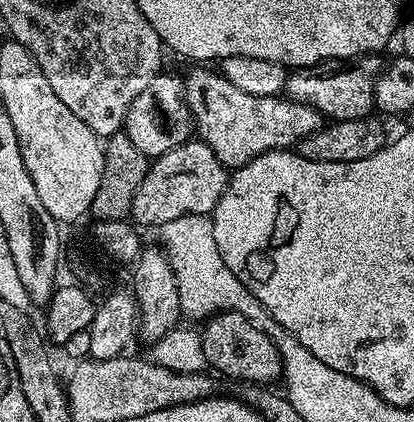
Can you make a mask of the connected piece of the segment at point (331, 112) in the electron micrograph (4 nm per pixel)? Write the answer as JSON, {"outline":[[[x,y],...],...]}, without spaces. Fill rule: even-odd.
{"outline":[[[369,54],[356,56],[353,60],[325,60],[323,64],[314,64],[311,68],[289,71],[284,92],[287,99],[318,110],[321,117],[332,122],[371,117],[376,102],[374,86],[382,71],[380,59],[379,55]]]}

